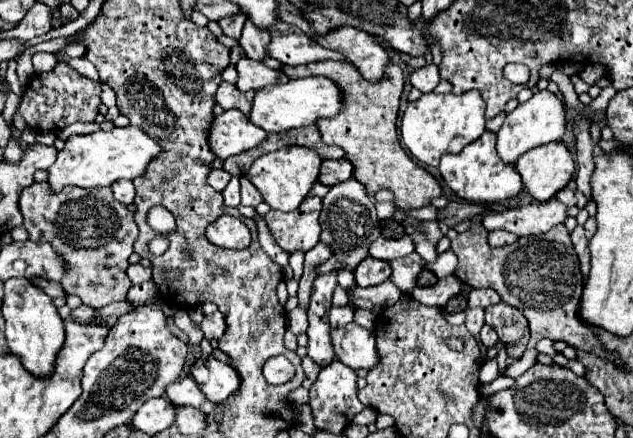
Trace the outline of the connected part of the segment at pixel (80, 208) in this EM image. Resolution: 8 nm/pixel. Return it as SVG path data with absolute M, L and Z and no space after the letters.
M48 181L34 183L20 193L20 211L30 239L48 241L64 255L68 273L66 279L62 279L62 287L68 295L78 295L94 309L126 299L126 291L132 287L126 267L132 245L138 239L138 225L132 213L112 197L110 187L66 187L54 193Z

